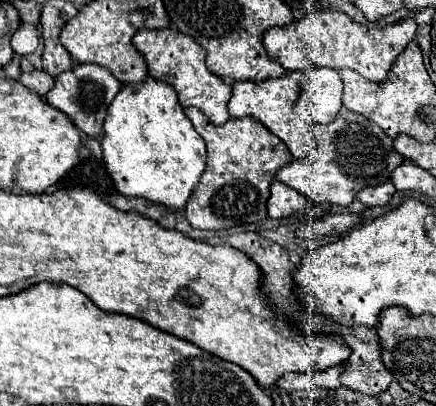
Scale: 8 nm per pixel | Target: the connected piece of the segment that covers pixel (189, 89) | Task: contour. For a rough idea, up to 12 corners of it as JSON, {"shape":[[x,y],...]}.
{"shape":[[146,30],[132,42],[148,72],[182,106],[214,124],[230,120],[232,88],[180,30]]}

